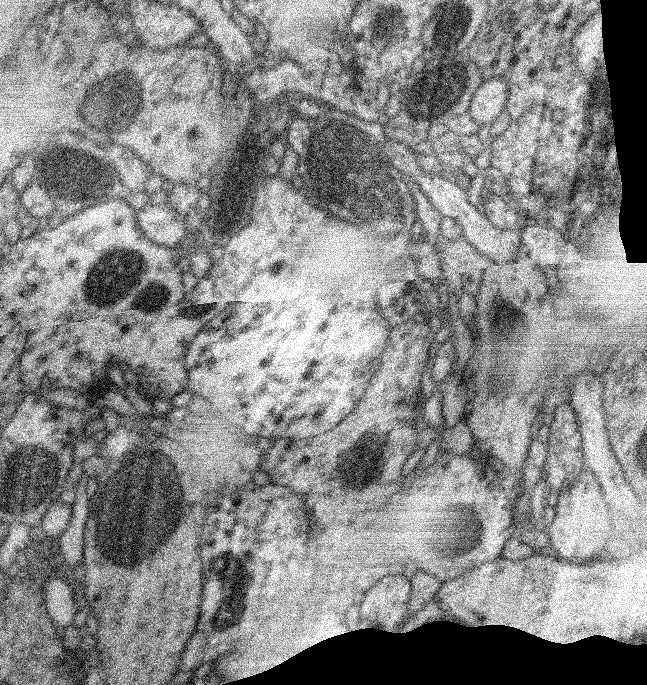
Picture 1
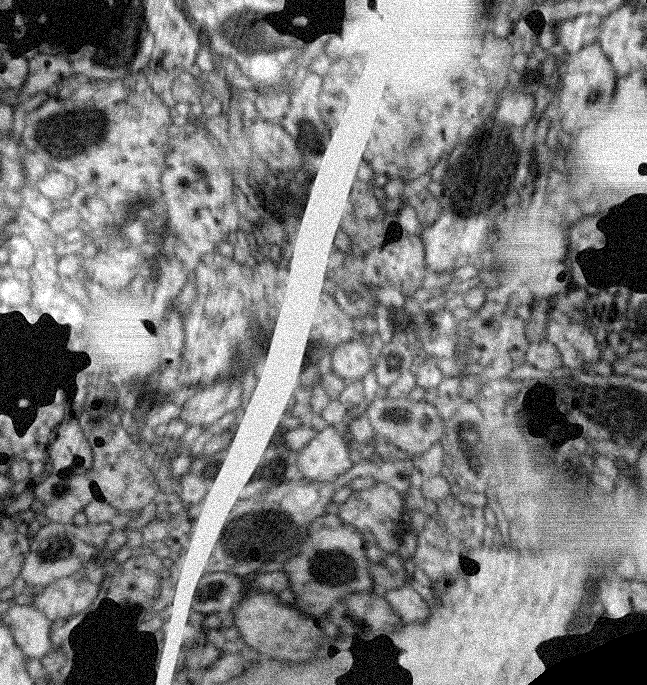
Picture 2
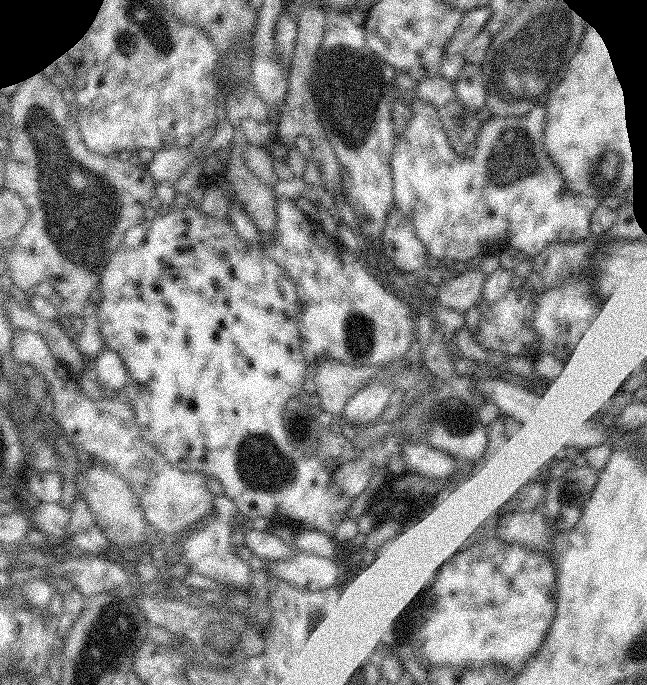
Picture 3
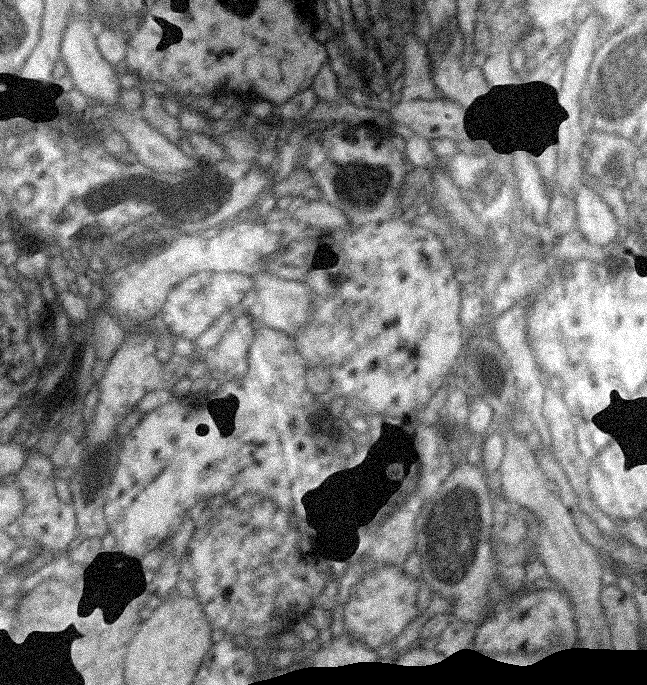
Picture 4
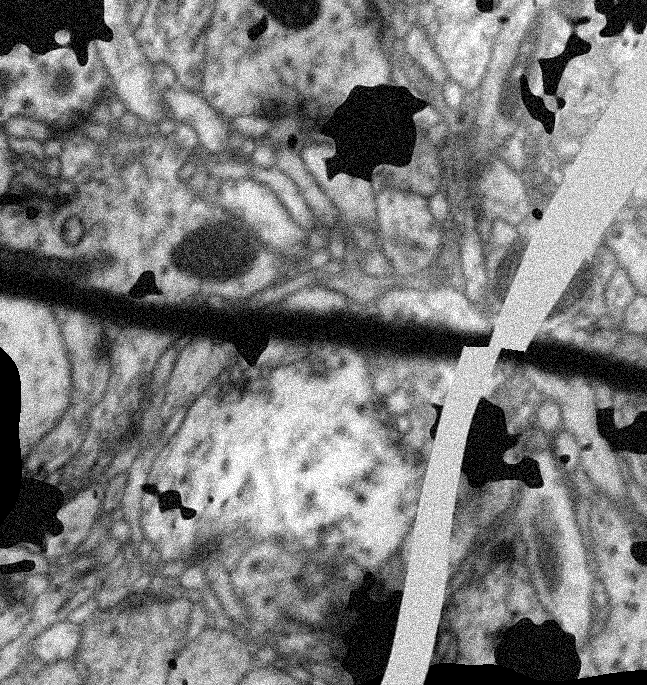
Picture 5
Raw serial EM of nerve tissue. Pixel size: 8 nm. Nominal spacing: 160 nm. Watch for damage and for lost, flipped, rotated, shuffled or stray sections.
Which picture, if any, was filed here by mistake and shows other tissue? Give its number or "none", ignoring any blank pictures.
2

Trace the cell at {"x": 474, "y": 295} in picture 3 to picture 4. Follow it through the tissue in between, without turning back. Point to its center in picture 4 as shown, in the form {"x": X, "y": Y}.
{"x": 108, "y": 332}

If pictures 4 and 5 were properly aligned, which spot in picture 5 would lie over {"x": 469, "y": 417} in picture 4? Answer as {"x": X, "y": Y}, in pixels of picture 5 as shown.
{"x": 544, "y": 410}

